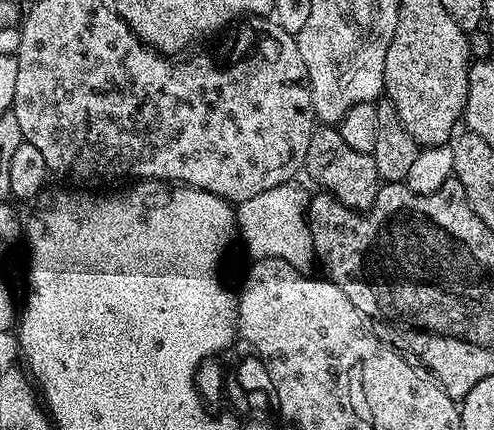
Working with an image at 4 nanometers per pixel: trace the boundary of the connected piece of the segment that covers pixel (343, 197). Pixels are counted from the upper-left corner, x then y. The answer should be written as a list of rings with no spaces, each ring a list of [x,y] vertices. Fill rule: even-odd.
[[[331,124],[320,125],[312,132],[305,174],[319,185],[316,187],[320,191],[331,194],[350,210],[360,212],[367,211],[373,204],[373,200],[377,200],[377,192],[381,185],[373,154],[357,152],[354,148],[349,148],[349,144],[341,140],[339,129]]]

